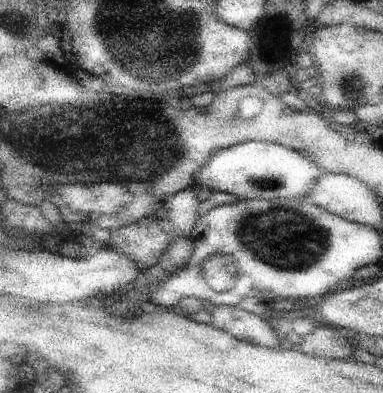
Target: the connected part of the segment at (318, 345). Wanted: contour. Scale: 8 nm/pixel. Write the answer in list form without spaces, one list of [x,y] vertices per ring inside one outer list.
[[[316,326],[315,330],[306,336],[299,350],[310,356],[328,356],[328,358],[350,358],[354,348],[351,338],[343,331],[331,326]]]

